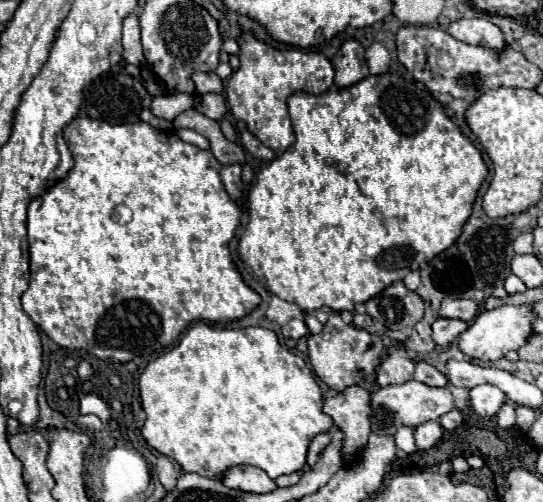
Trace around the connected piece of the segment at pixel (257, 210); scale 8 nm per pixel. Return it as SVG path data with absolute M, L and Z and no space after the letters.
M390 73L370 75L352 87L332 89L322 95L294 93L288 97L288 113L292 119L296 141L280 157L264 165L256 175L256 181L250 185L246 197L248 225L244 229L244 235L240 237L240 247L238 247L240 259L252 267L254 275L260 279L266 291L288 303L298 305L304 313L312 313L322 307L328 307L336 313L354 311L356 303L366 303L394 281L400 281L410 271L418 269L422 261L430 261L458 239L462 225L472 213L472 203L476 199L476 193L488 175L488 167L480 151L470 143L468 137L462 135L456 123L444 113L444 107L436 99L432 99L432 95L424 89L424 85L410 79L406 81L404 77Z

